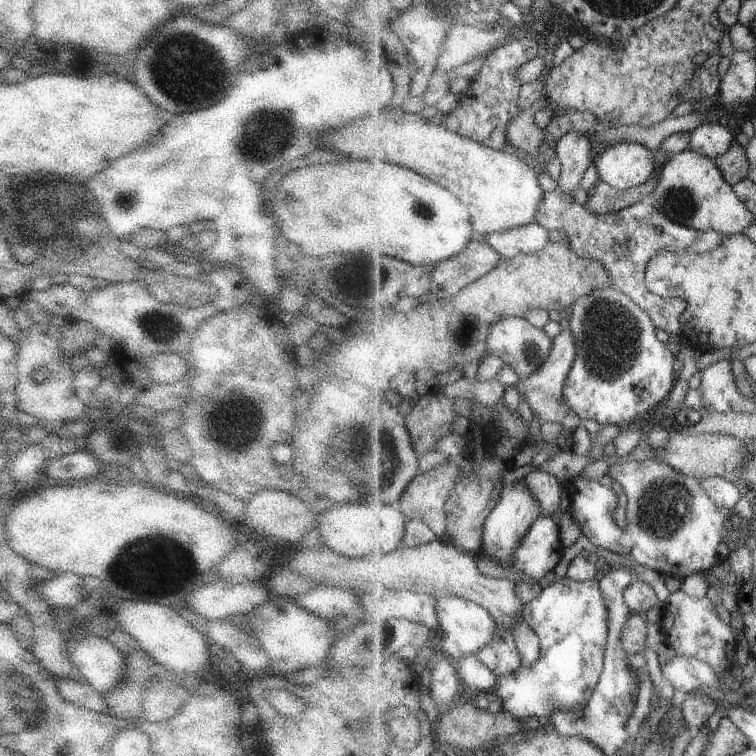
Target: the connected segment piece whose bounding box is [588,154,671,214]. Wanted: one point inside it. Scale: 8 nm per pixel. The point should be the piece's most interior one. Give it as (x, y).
(605, 199)

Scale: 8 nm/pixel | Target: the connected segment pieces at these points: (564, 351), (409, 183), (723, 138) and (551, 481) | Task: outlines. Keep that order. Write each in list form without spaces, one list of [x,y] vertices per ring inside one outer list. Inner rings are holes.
[[[570,328],[564,330],[558,338],[555,338],[554,342],[556,344],[553,353],[550,354],[549,361],[534,376],[521,378],[516,387],[526,398],[536,419],[542,424],[560,422],[564,427],[575,431],[583,426],[584,419],[566,404],[566,382],[568,382],[568,376],[570,376],[578,356],[578,344],[576,344],[576,336],[574,336],[574,332]]]
[[[350,160],[350,162],[328,162],[328,164],[314,164],[314,166],[304,166],[302,170],[296,170],[292,166],[286,168],[286,172],[283,171],[284,180],[282,184],[278,186],[276,194],[274,196],[274,210],[276,210],[276,220],[280,222],[280,228],[282,228],[282,234],[286,236],[286,240],[290,240],[292,244],[297,245],[304,254],[312,258],[320,258],[320,256],[326,256],[326,254],[342,254],[342,252],[364,252],[364,254],[390,254],[394,258],[400,258],[400,260],[406,260],[414,266],[436,266],[444,260],[448,261],[452,256],[457,257],[458,254],[462,254],[468,246],[474,241],[474,224],[472,224],[472,214],[470,214],[470,208],[462,202],[462,199],[454,194],[451,190],[448,190],[445,186],[436,184],[434,180],[414,172],[404,166],[400,166],[394,163],[386,163],[384,161],[365,161],[365,160]]]
[[[704,122],[700,123],[699,127],[692,132],[690,149],[717,159],[728,153],[736,141],[736,136],[726,126]]]
[[[539,469],[528,474],[523,481],[538,498],[545,514],[552,515],[559,512],[563,493],[561,478]]]

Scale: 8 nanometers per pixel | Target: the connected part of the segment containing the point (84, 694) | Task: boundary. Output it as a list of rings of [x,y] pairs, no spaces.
[[[53,677],[58,692],[69,703],[95,710],[100,714],[109,714],[102,693],[98,692],[91,684],[88,684],[86,679],[76,682],[72,678]]]

